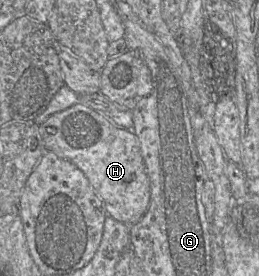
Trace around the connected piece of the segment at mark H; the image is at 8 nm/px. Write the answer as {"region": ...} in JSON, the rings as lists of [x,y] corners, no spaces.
{"region":[[[76,104],[50,116],[40,127],[46,151],[81,170],[103,202],[106,213],[128,226],[139,222],[150,201],[150,185],[139,140],[132,129],[114,125],[97,111]]]}

